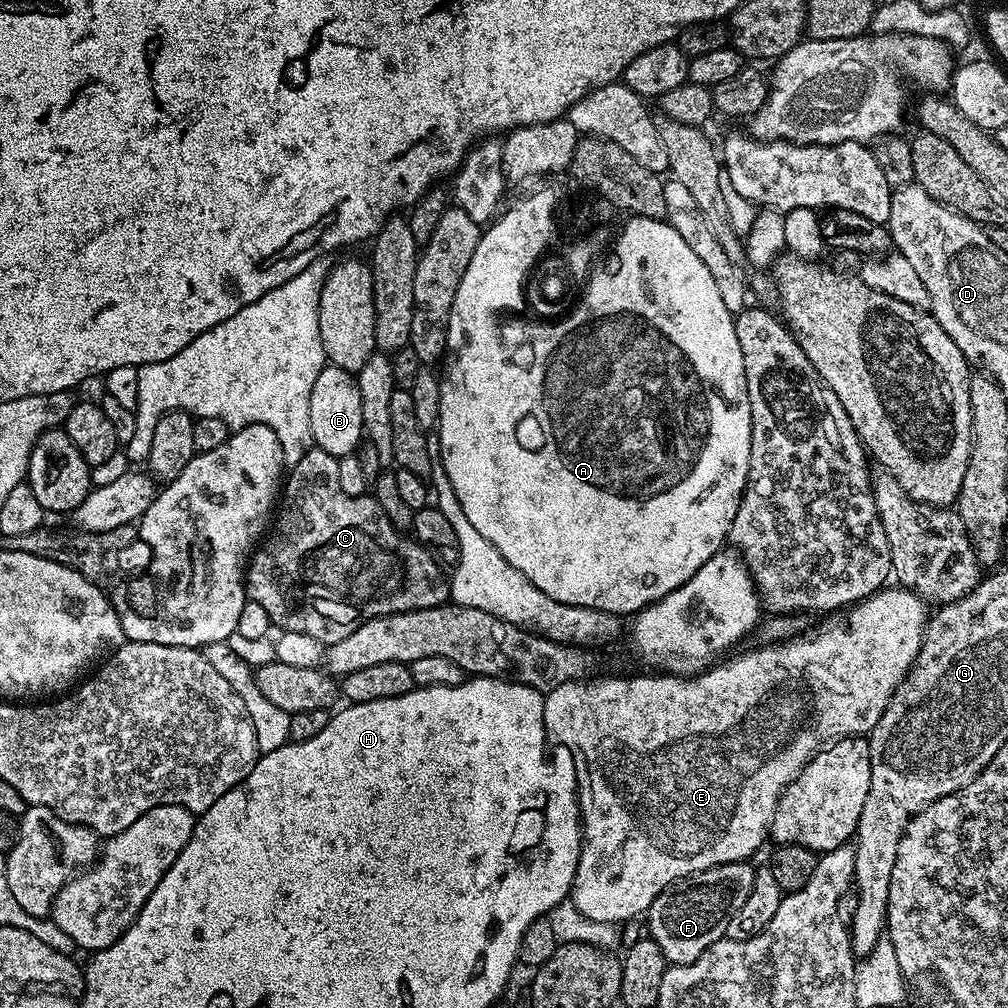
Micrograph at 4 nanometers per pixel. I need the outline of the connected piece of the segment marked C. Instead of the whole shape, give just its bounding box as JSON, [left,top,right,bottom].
[246,446,450,646]

